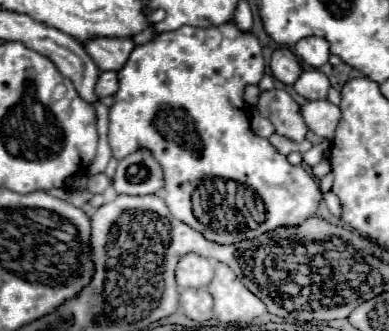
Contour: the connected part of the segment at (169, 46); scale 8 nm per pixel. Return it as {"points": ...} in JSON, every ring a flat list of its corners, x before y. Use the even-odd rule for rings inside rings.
{"points":[[231,19,219,27,181,27,171,33,157,33,151,41,137,45,127,63,117,71,119,89,113,95,113,105,109,107,109,131,107,141,115,159,123,159,137,149,149,149,155,161,163,169,163,199,171,211,171,215,189,227,197,229,211,241,217,243,235,243,239,239,253,239,271,227,281,225,297,225,305,217,317,211,321,191,317,181,301,167,287,163,285,155,277,153,267,139,253,135,249,127,249,115,245,111,243,93,249,85,259,85,265,75,265,59,261,51,261,43,255,33,241,31,237,23],[205,177,221,177,241,183,251,189,251,195,257,203,263,205,263,215,255,215,255,201,247,203,253,207,245,207,245,223,239,225,237,231,213,231,199,223,191,211,191,193]]}

